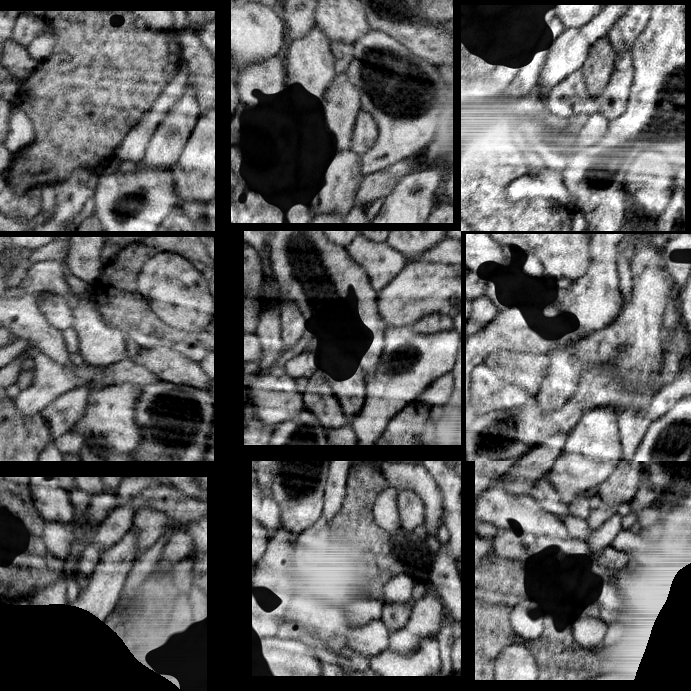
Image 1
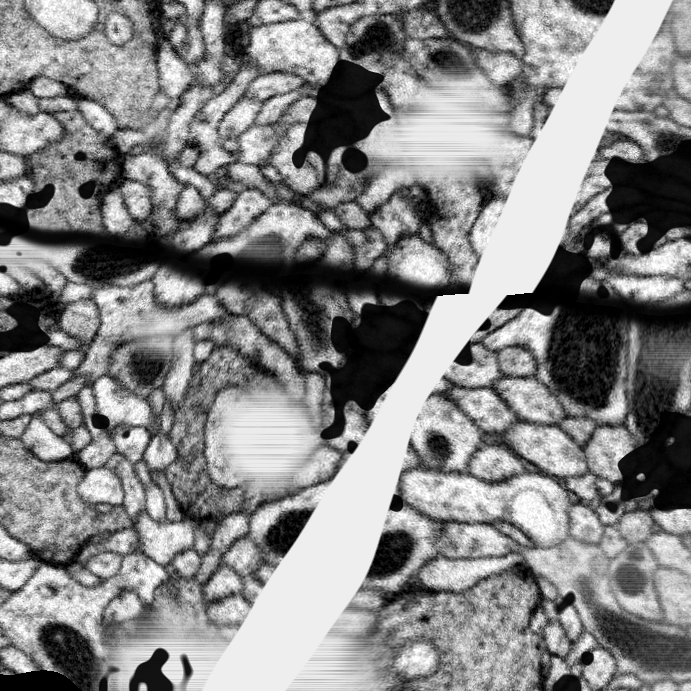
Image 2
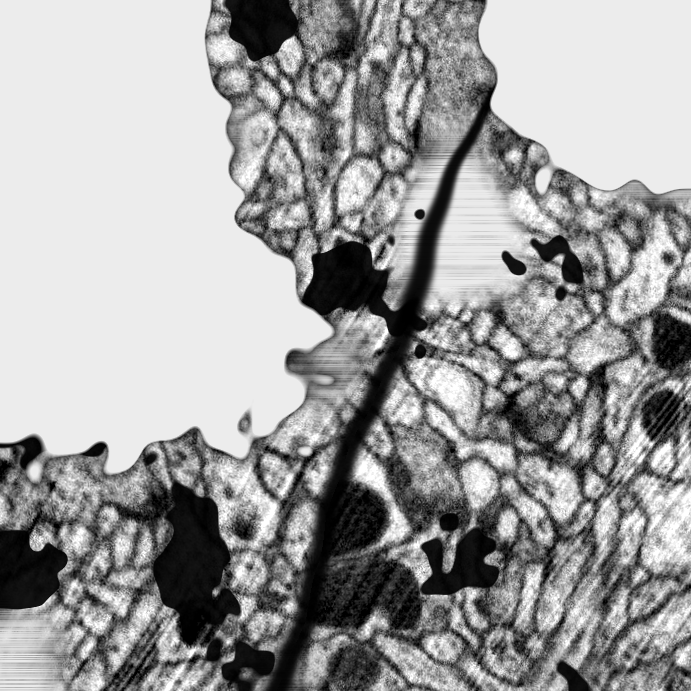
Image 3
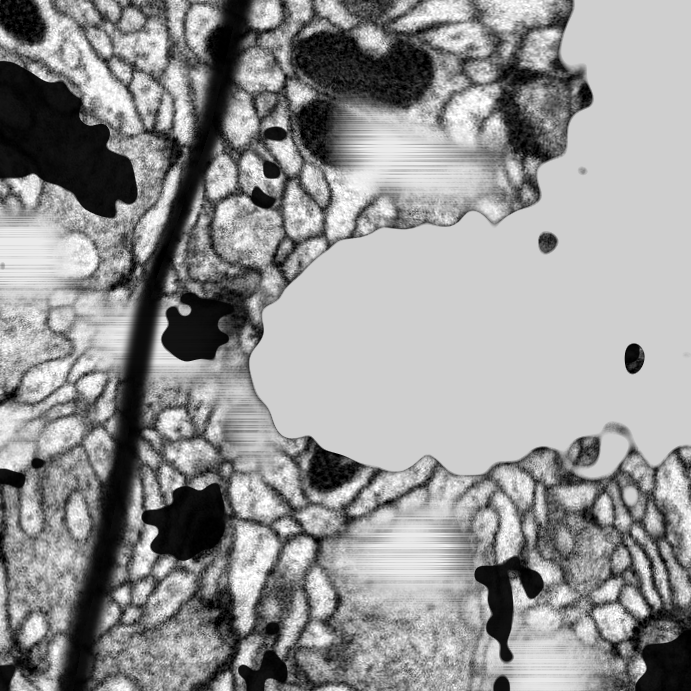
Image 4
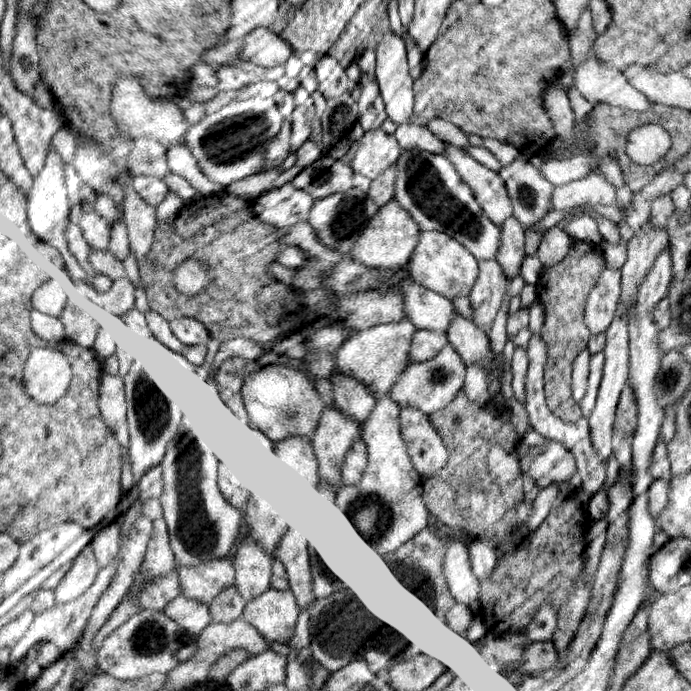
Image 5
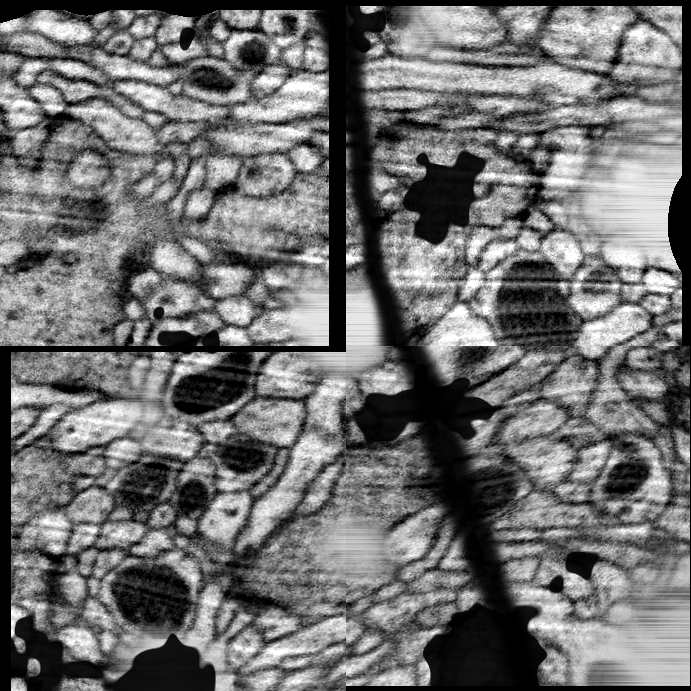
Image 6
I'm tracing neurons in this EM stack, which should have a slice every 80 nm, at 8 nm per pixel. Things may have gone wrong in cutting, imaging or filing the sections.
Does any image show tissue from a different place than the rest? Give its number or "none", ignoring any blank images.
none

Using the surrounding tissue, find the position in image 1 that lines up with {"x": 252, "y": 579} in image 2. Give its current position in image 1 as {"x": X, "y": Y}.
{"x": 86, "y": 209}

